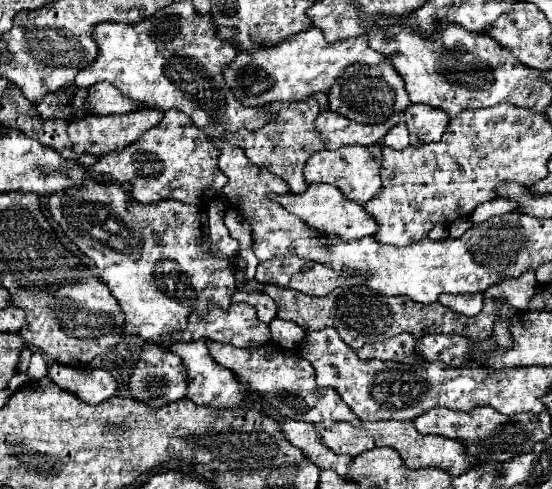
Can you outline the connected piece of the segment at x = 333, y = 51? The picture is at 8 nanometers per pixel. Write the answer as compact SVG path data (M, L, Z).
M308 28L306 32L300 32L276 46L258 46L250 52L240 48L222 76L226 80L226 86L234 90L238 102L252 108L264 106L274 100L304 100L314 92L326 92L334 84L334 78L340 76L350 64L376 66L380 62L390 60L376 50L370 50L368 38L364 34L358 38L326 44L318 28Z

